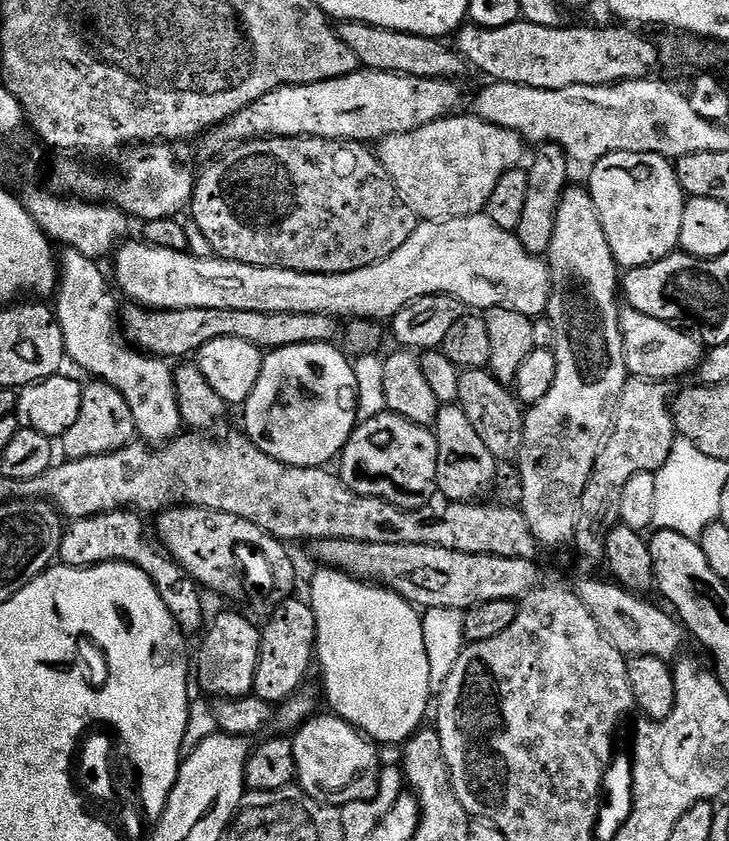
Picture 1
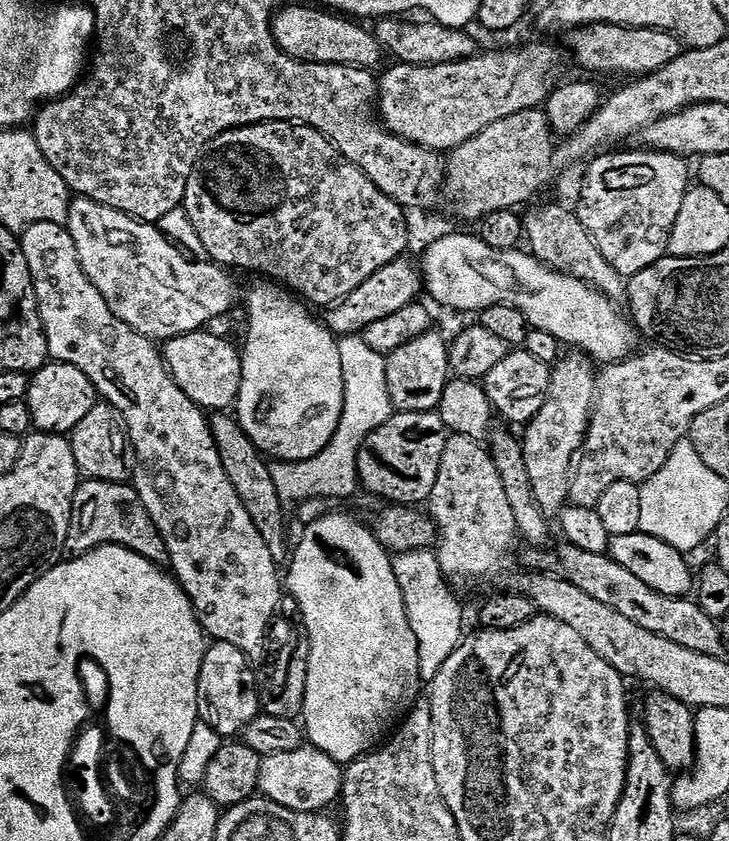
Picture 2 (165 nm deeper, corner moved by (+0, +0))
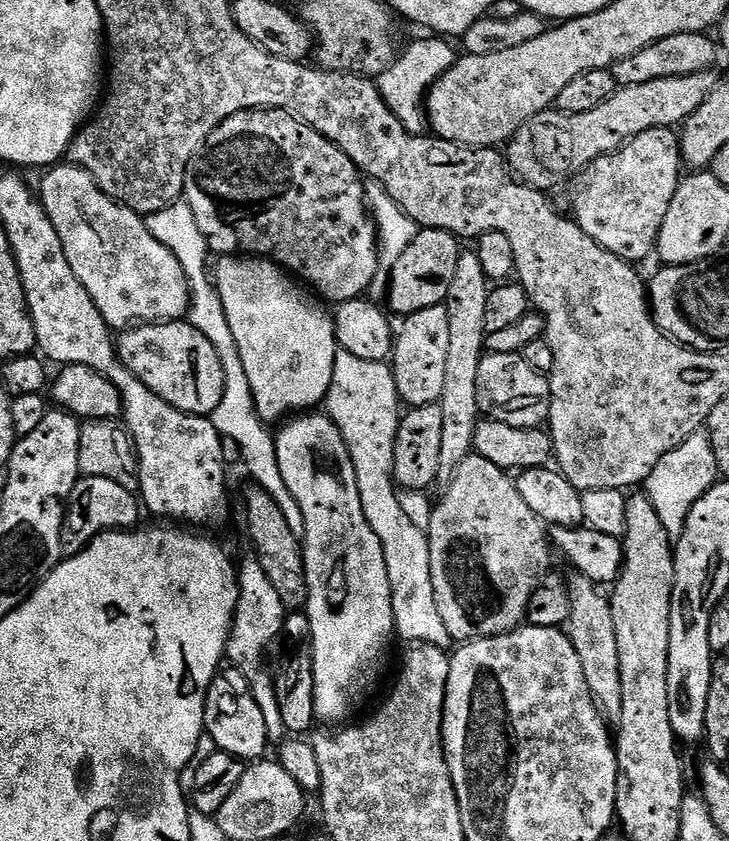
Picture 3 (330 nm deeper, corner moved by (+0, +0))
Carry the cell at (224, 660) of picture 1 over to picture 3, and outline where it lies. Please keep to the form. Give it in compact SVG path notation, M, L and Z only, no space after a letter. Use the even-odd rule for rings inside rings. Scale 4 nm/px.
M235 666L225 667L217 672L210 682L204 707L204 731L214 738L219 751L236 756L245 762L259 761L267 753L264 751L270 747L262 710L258 710L258 702L254 702L254 694L250 690L248 679Z

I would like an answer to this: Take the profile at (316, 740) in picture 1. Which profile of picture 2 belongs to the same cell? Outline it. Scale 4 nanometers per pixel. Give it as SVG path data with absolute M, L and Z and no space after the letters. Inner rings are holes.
M301 746L293 752L270 754L261 759L259 795L278 802L278 806L286 806L286 810L323 813L341 799L343 791L344 768L317 748Z

